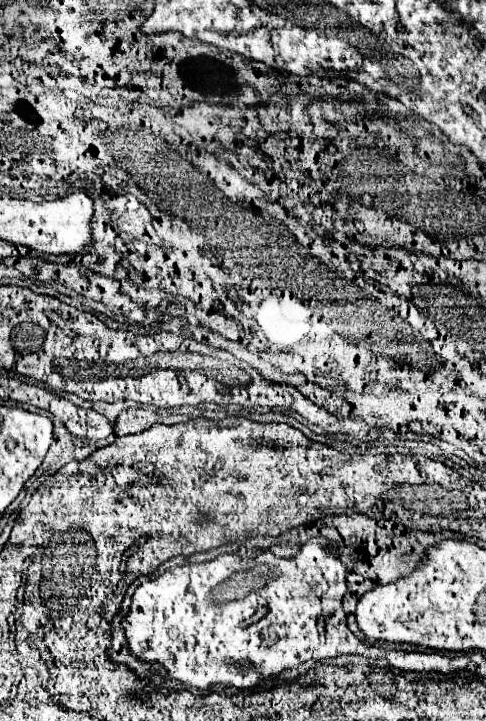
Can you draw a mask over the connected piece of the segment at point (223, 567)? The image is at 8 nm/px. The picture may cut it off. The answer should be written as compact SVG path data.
M314 537L310 541L306 541L306 545L302 545L300 553L292 559L282 559L282 557L274 557L272 553L262 553L254 559L242 559L238 555L220 555L212 561L206 563L188 563L182 567L170 567L164 575L160 575L154 581L144 581L138 585L138 589L132 595L132 605L130 611L126 613L126 617L122 619L122 631L126 635L128 647L132 651L134 657L140 657L144 663L154 665L160 663L162 667L166 667L168 677L172 681L178 683L186 683L186 685L200 685L200 689L208 689L214 683L222 683L222 685L234 685L238 689L254 689L258 687L264 679L274 679L278 677L282 671L288 669L298 669L302 663L306 661L322 661L322 659L332 659L338 655L362 655L362 641L358 641L350 629L346 627L346 615L342 609L342 597L346 593L346 567L336 559L334 553L328 553L326 549L328 539L324 537Z

